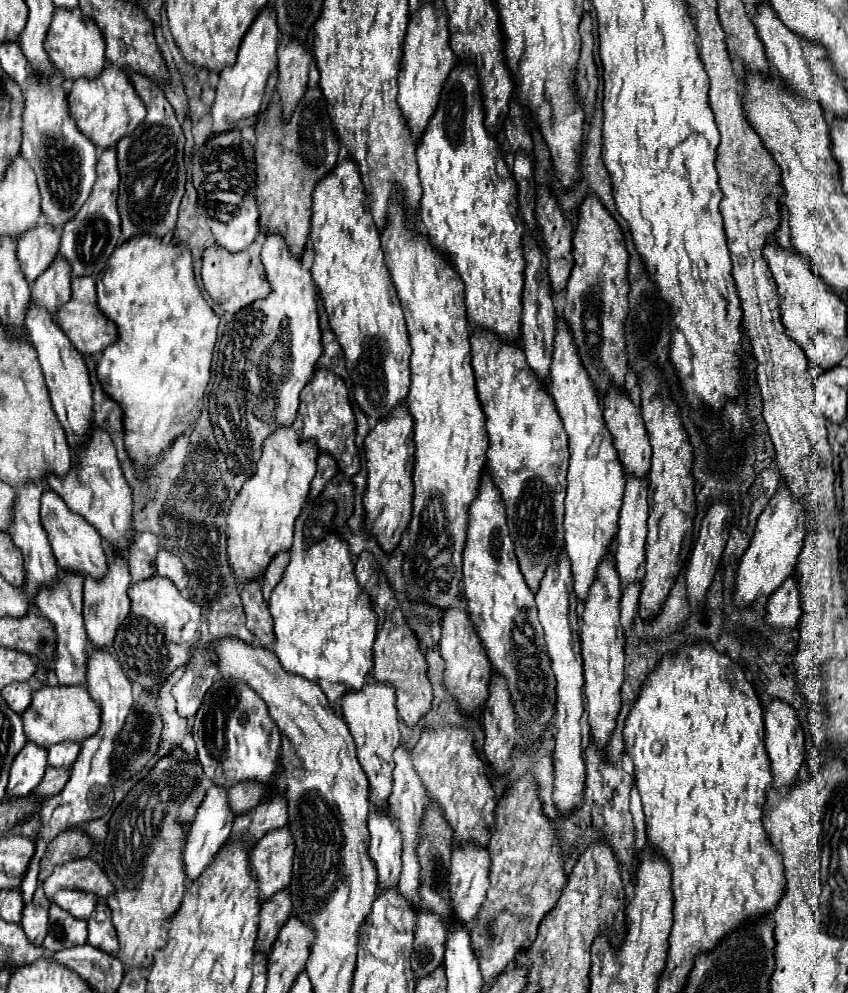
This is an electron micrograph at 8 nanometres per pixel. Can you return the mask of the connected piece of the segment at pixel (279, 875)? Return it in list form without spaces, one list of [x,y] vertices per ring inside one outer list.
[[[288,825],[268,831],[254,845],[250,857],[252,857],[252,867],[256,869],[256,877],[260,881],[260,901],[262,903],[288,885],[288,881],[292,877],[292,853],[294,853],[294,845],[292,845],[292,833],[288,833]]]

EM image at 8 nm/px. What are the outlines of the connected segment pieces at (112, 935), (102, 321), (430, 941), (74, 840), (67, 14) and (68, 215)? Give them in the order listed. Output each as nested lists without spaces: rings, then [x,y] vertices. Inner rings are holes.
[[[98,899],[96,911],[88,919],[88,943],[96,949],[102,949],[106,953],[116,953],[118,951],[118,939],[116,939],[116,929],[110,919],[110,909],[104,899]]]
[[[74,277],[72,279],[72,299],[58,309],[56,323],[74,343],[74,347],[84,355],[102,353],[102,349],[116,343],[116,337],[118,337],[116,323],[108,319],[104,313],[100,313],[96,305],[96,279],[94,277]]]
[[[418,913],[414,953],[412,953],[412,969],[416,977],[422,977],[434,971],[444,961],[444,941],[446,927],[434,913]]]
[[[70,829],[64,831],[64,835],[58,835],[46,849],[46,855],[40,861],[40,881],[44,881],[56,865],[90,857],[92,853],[92,837],[82,829]]]
[[[56,9],[54,19],[50,23],[44,49],[52,61],[52,65],[68,79],[74,81],[78,77],[98,77],[100,69],[104,69],[106,57],[104,57],[104,37],[100,29],[96,29],[96,23],[90,21],[90,27],[86,25],[80,9]]]
[[[54,71],[50,79],[32,79],[24,89],[24,141],[22,157],[30,163],[38,177],[42,193],[42,213],[54,229],[62,229],[88,199],[96,179],[96,147],[76,129],[74,119],[68,113],[66,91],[62,87],[64,77]]]

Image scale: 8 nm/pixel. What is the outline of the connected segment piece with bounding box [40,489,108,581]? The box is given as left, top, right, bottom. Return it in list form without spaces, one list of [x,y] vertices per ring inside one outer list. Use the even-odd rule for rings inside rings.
[[[52,489],[44,491],[40,501],[42,501],[42,511],[40,511],[42,525],[48,533],[48,541],[52,545],[58,567],[62,571],[72,571],[82,577],[92,577],[96,581],[102,579],[108,573],[108,553],[102,545],[100,535],[96,533],[96,529],[92,525],[88,525],[88,521],[84,521],[84,517],[72,513],[68,509],[68,505],[64,505],[64,499],[58,493],[54,493]],[[50,513],[54,513],[54,517],[48,517]]]

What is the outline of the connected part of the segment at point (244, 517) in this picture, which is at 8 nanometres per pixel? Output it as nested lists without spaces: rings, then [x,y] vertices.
[[[300,423],[282,425],[266,437],[256,471],[246,479],[228,511],[228,559],[240,581],[260,577],[270,559],[292,547],[294,521],[306,503],[310,481],[316,475],[316,445],[300,445]]]

